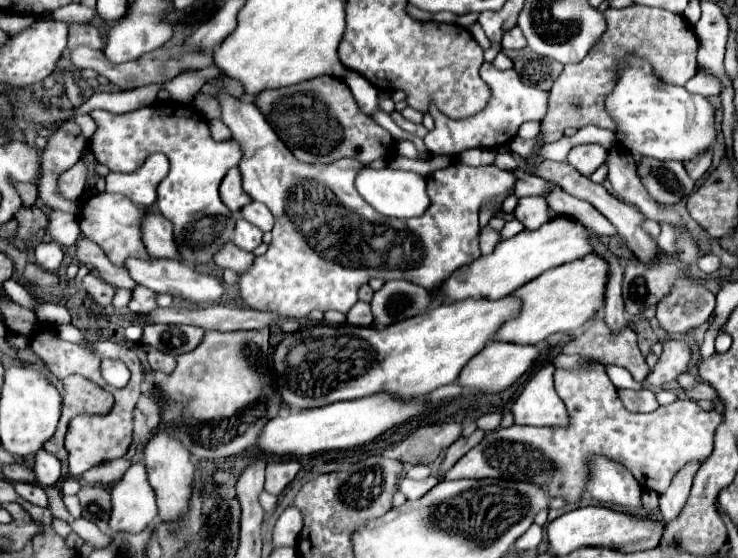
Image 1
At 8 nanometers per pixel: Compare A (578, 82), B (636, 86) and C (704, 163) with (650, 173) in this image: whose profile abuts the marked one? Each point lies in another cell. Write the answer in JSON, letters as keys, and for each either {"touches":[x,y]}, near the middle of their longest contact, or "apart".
{"A":"apart","B":{"touches":[660,159]},"C":{"touches":[687,172]}}

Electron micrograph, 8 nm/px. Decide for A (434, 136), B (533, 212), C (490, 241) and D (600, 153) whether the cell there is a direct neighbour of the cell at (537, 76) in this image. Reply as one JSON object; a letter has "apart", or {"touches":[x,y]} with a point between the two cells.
{"A":{"touches":[528,83]},"B":"apart","C":"apart","D":"apart"}

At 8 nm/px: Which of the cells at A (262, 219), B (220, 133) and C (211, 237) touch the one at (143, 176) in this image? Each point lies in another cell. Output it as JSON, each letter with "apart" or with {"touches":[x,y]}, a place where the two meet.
{"A":"apart","B":"apart","C":{"touches":[165,176]}}

